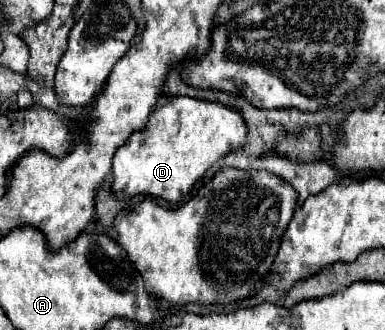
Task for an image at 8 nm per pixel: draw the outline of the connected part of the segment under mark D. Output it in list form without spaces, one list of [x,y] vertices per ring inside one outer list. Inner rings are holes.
[[[173,97],[169,103],[159,105],[151,115],[149,123],[143,131],[135,131],[125,145],[121,145],[113,157],[113,191],[119,199],[131,199],[135,195],[155,195],[167,201],[185,199],[193,185],[205,175],[205,171],[223,155],[233,151],[233,147],[245,141],[245,121],[241,121],[239,113],[233,109],[225,109],[225,105],[207,103],[191,97]]]

